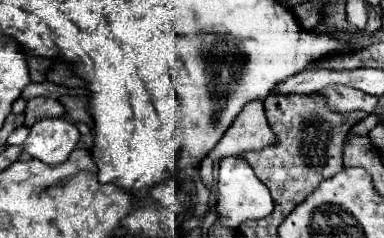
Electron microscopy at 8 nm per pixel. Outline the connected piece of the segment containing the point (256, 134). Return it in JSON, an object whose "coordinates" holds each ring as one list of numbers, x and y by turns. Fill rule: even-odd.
{"coordinates":[[262,99,250,101,248,105,244,105,244,109,228,127,228,131,218,141,218,145,202,161,200,175,203,183,206,186,214,183,213,160,222,159,228,155,240,155,248,149,262,149,264,145,270,145,270,141,272,141,272,131,266,125,264,101]]}

